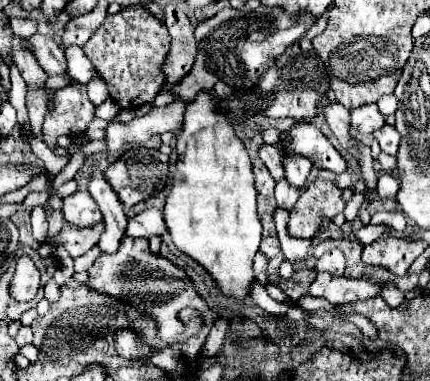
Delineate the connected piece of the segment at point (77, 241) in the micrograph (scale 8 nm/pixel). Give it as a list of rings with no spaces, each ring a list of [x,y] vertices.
[[[69,222],[63,224],[63,228],[55,234],[47,238],[47,244],[51,244],[53,248],[63,246],[71,258],[83,256],[91,246],[95,246],[99,242],[103,230],[103,222],[91,226],[91,228],[79,228],[79,226],[69,226]]]

